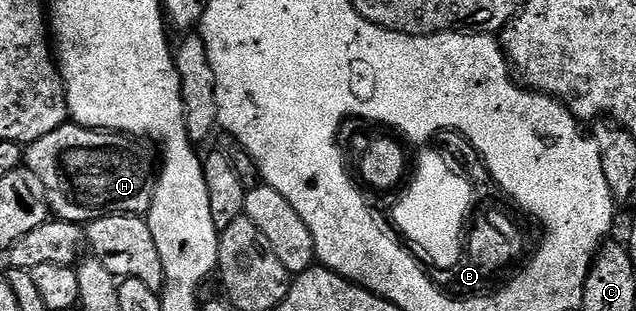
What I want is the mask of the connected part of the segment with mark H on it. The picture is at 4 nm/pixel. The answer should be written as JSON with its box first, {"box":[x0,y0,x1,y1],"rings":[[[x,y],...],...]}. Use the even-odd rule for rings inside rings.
{"box":[24,122,156,226],"rings":[[[73,122],[44,134],[24,152],[24,164],[29,175],[40,185],[47,209],[57,219],[70,224],[85,226],[92,220],[105,216],[142,216],[149,213],[156,183],[156,164],[146,152],[138,149],[137,139],[116,132],[104,132],[97,128],[82,128]]]}

